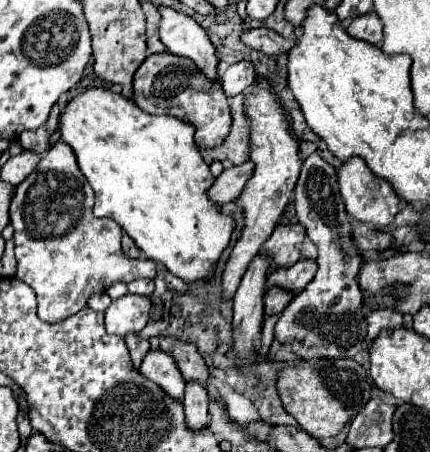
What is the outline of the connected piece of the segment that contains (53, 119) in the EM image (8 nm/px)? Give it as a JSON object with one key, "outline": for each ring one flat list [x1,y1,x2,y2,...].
{"outline":[[55,105,51,109,51,117,45,121,45,125,41,125,39,129,35,131,23,131,19,135,19,143,23,149,27,151,33,151,33,153,39,153,43,155,51,145,49,145,49,137,55,133,57,129,57,123,59,123,59,105]]}

